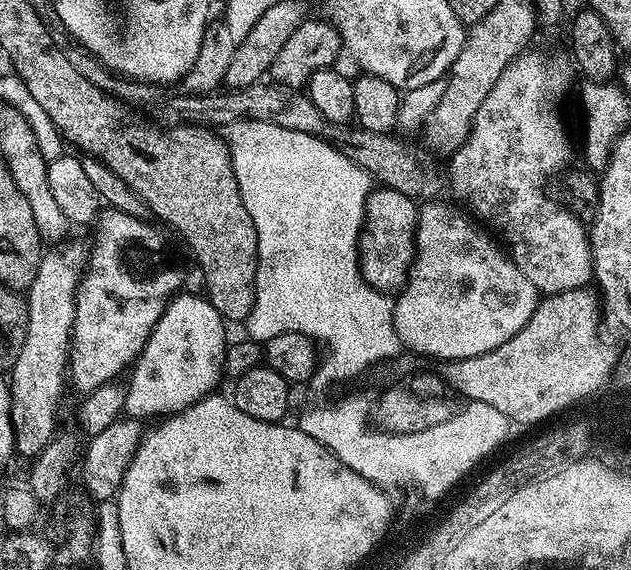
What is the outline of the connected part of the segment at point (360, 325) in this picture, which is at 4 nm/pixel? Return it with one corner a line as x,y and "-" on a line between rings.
239,118
231,122
230,156
236,173
236,181
240,185
240,193
248,213
252,217
252,225
256,225
258,234
258,268
256,269
256,281
254,282
254,304
250,310
250,316
244,320
244,328
251,340
265,341
272,337
280,337
280,333
300,333
308,335
315,344
326,346
327,355
321,356
318,370
314,372
313,386
330,387
341,379
350,379
361,371
369,369
373,363
382,363
385,359
393,360
399,354
400,344
398,334
394,328
394,299
385,291
372,289
364,281
362,270
358,267
358,239
362,235
362,222
366,219
366,202
372,194
372,175
356,164
346,154
343,148
333,145
328,140
319,136
297,132
295,129
281,128
280,125
270,124
268,121

